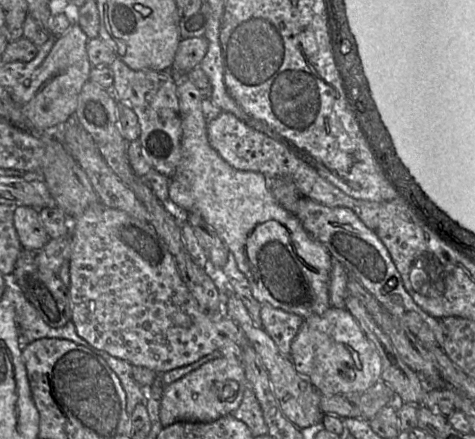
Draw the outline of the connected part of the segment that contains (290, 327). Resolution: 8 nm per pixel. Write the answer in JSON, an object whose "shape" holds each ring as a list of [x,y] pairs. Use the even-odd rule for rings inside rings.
{"shape":[[[263,304],[260,312],[262,328],[275,342],[280,353],[290,357],[291,343],[301,328],[304,319],[299,315]]]}

